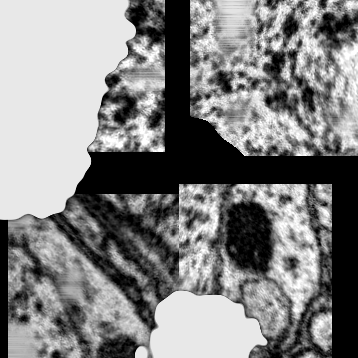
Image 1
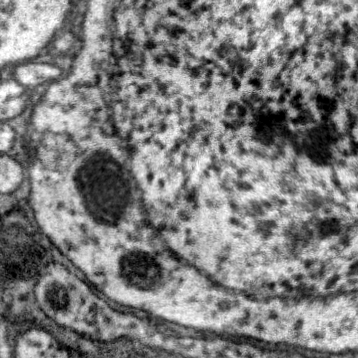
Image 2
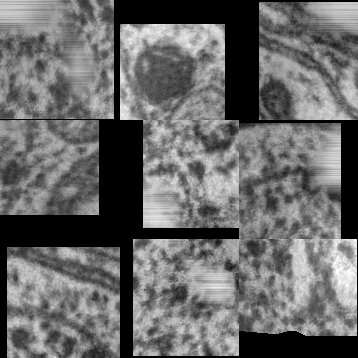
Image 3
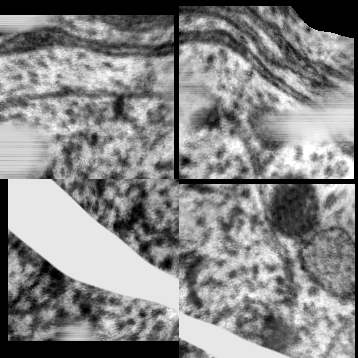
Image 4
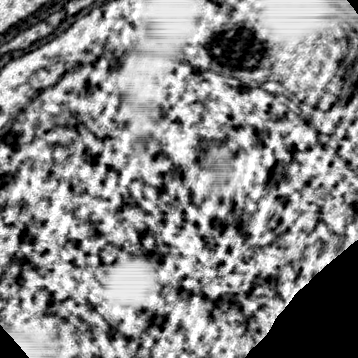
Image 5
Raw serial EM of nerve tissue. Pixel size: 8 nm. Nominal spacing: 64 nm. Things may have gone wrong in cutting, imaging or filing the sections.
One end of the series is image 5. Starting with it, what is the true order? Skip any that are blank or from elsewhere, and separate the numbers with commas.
5, 3, 4, 1, 2

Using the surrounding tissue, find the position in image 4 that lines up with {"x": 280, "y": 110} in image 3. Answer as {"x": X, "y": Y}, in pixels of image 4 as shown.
{"x": 270, "y": 139}

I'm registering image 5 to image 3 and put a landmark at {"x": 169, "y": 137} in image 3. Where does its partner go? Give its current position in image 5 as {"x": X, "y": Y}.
{"x": 119, "y": 152}

